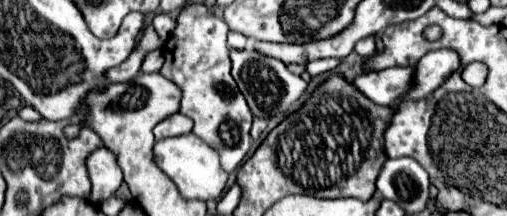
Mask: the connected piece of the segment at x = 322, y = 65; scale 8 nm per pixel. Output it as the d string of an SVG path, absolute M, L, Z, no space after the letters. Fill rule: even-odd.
M329 58L329 60L315 60L315 62L309 62L305 68L307 68L307 72L309 72L311 76L317 76L317 74L323 74L323 72L333 70L337 64L339 64L339 60Z

